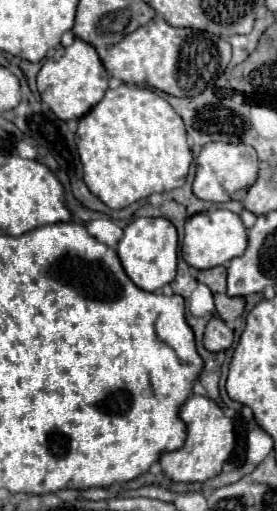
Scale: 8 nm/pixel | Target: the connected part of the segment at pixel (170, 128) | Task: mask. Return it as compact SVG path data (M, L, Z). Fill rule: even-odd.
M122 84L122 86L118 86L118 88L114 88L114 90L108 90L106 94L104 94L104 98L88 112L88 114L84 114L80 120L78 120L78 132L76 132L76 136L78 136L78 154L80 154L80 162L82 162L82 168L84 168L84 180L86 180L86 186L90 188L90 192L94 192L108 208L112 208L112 210L120 210L120 208L126 208L126 206L130 206L130 204L134 204L134 202L138 202L138 200L144 200L144 198L148 198L150 194L152 194L146 201L146 203L135 213L134 217L162 217L162 216L144 216L144 208L150 204L150 206L154 206L154 208L160 208L166 200L162 198L163 193L154 193L154 192L168 192L168 190L174 190L174 188L178 188L178 186L182 186L184 182L186 182L186 174L188 174L188 170L190 170L190 164L192 164L192 152L190 152L190 148L188 148L188 144L186 144L186 130L184 130L184 122L182 122L182 118L174 112L174 108L162 98L162 96L158 96L154 90L150 90L150 88L144 88L144 86L128 86L128 84Z

